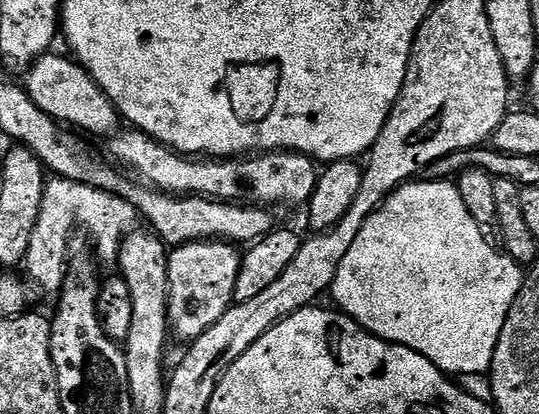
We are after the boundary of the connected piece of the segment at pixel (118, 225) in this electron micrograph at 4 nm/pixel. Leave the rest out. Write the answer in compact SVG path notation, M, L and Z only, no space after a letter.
M53 177L44 187L38 224L34 224L34 236L30 236L30 248L22 263L23 269L28 269L27 277L33 283L36 281L52 296L59 295L64 289L64 275L68 273L70 261L68 241L72 238L72 229L75 226L88 230L89 236L92 237L91 245L94 247L95 257L101 263L115 263L119 259L124 237L137 229L138 215L129 202L116 194L107 194L104 190L81 182L72 182L68 178Z

